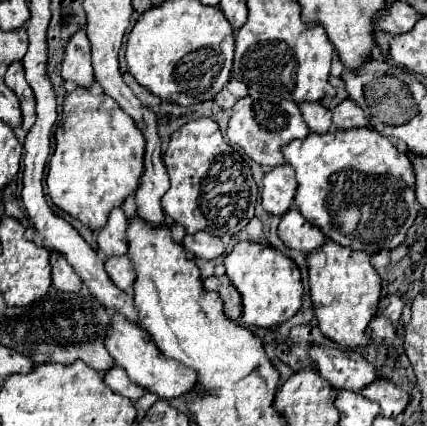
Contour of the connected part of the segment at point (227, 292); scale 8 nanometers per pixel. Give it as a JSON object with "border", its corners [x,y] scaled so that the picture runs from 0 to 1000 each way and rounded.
{"border":[[[518,660],[518,669],[508,669],[504,683],[518,692],[518,702],[527,711],[527,739],[546,754],[560,754],[564,735],[569,735],[569,702],[564,702],[564,688],[550,678],[550,669],[536,660],[527,660],[527,664]]]}

